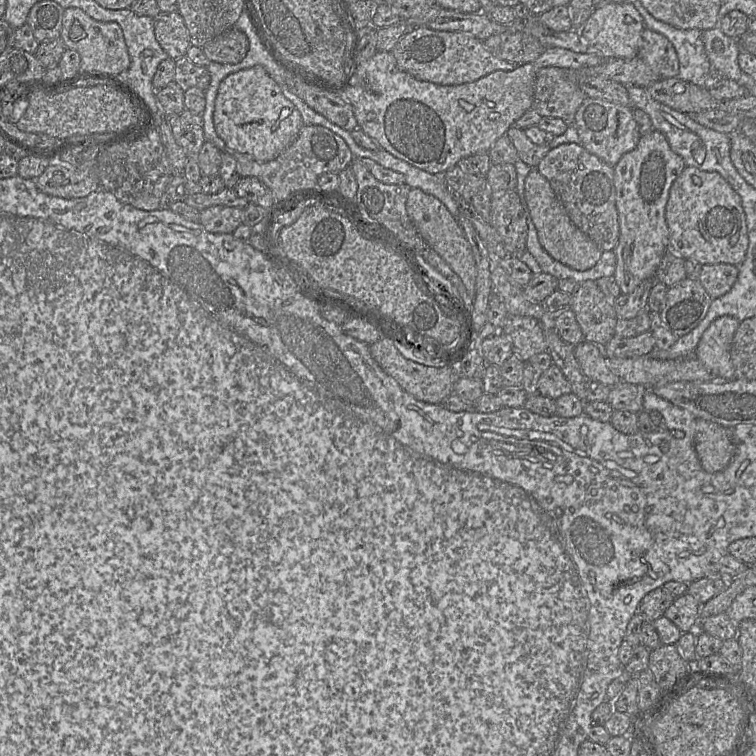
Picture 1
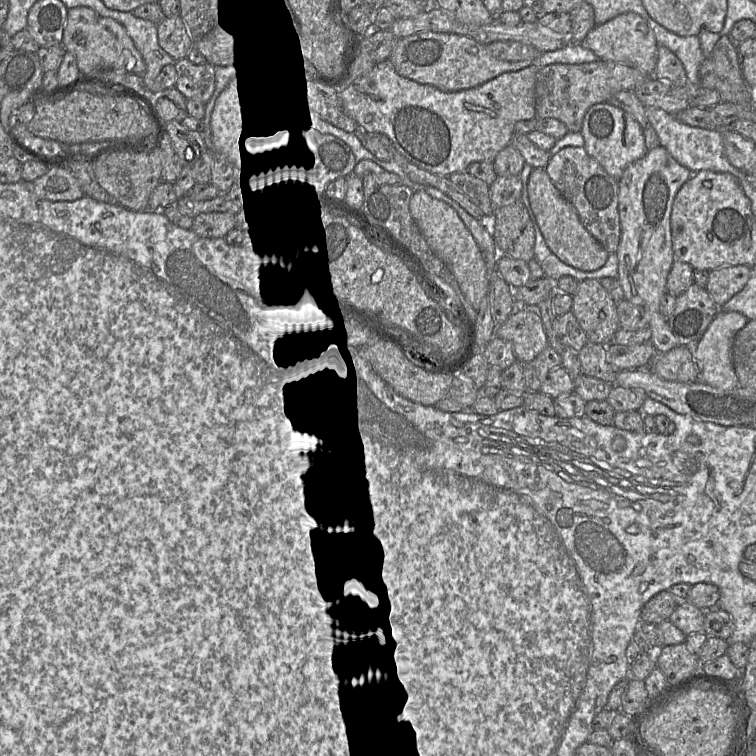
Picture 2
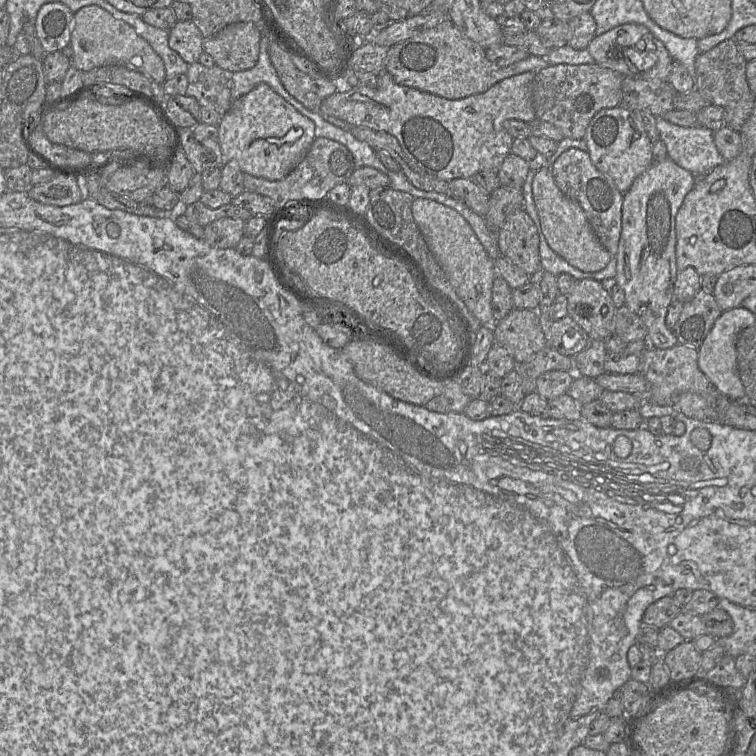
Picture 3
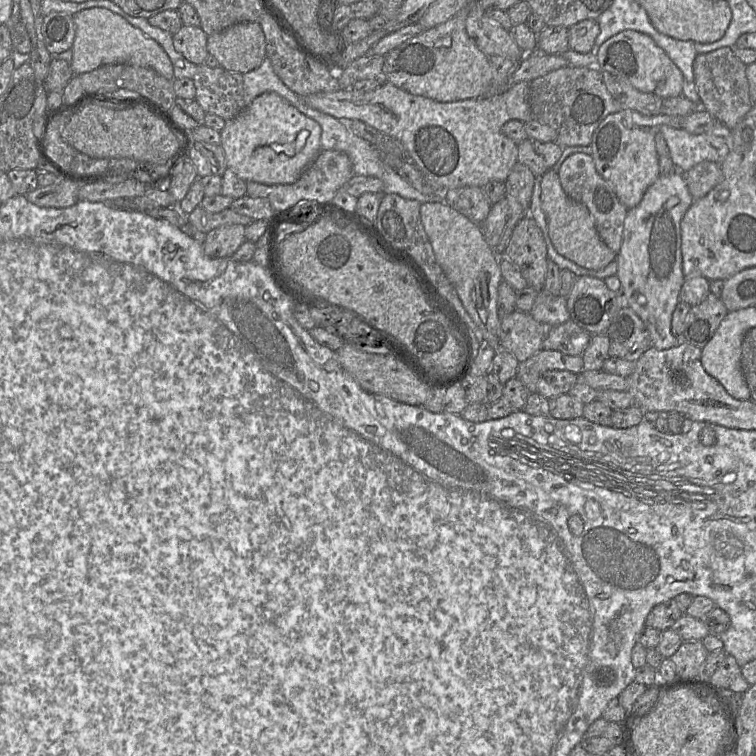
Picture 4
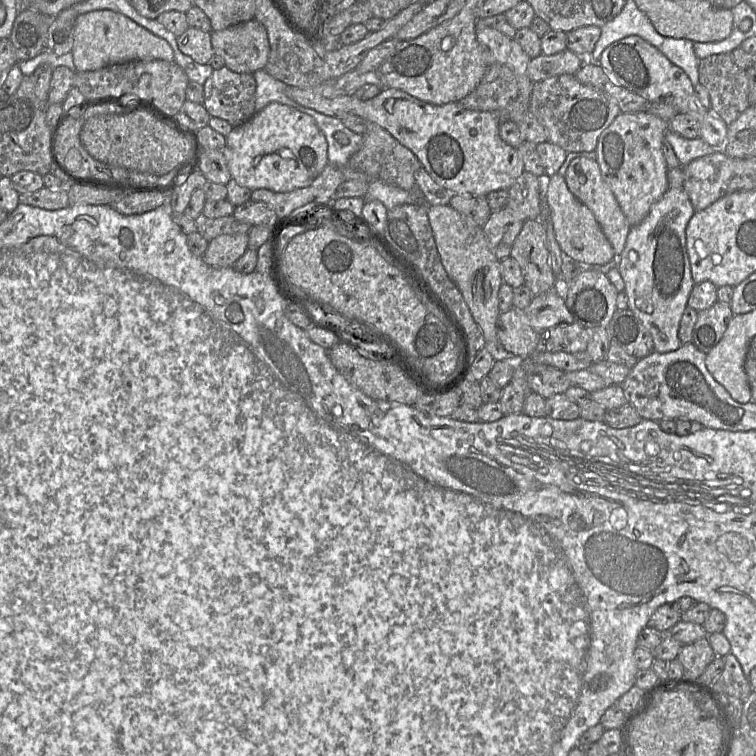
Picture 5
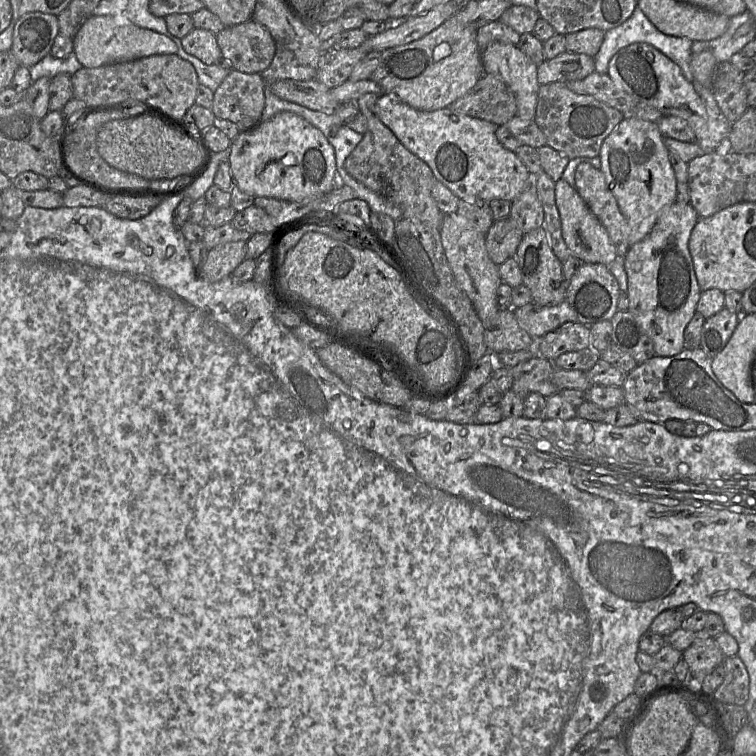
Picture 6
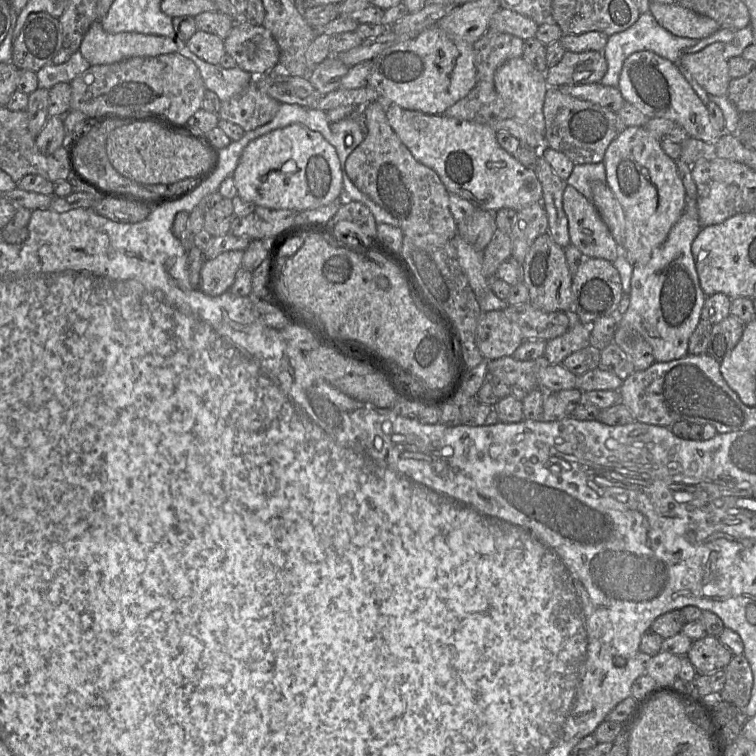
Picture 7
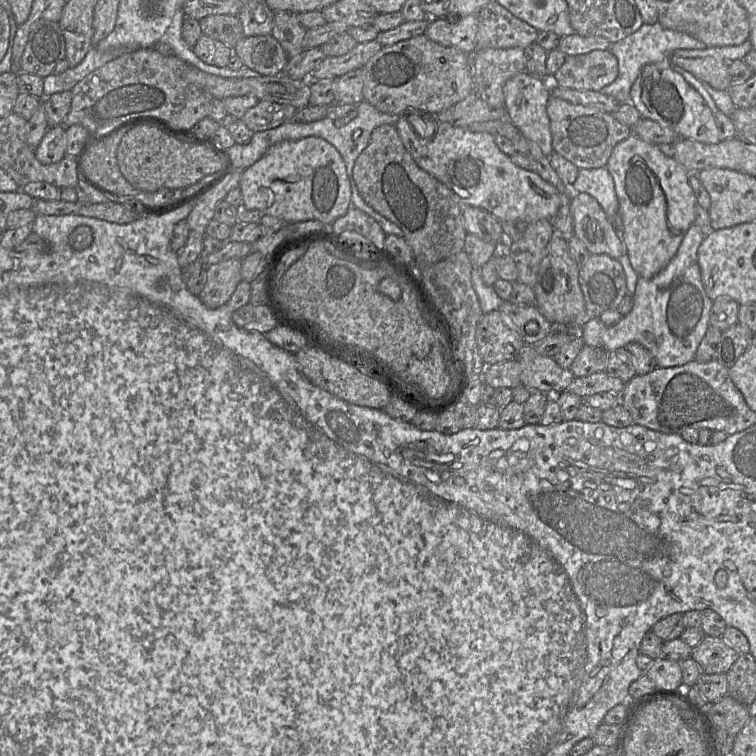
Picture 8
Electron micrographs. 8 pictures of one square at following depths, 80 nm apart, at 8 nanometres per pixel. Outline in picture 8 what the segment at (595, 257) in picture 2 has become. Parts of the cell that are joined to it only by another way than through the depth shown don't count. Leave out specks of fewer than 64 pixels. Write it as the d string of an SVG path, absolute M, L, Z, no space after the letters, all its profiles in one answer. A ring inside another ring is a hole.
M572 192L569 205L573 234L584 243L590 254L607 254L614 259L619 259L622 255L622 241L599 203L586 193Z

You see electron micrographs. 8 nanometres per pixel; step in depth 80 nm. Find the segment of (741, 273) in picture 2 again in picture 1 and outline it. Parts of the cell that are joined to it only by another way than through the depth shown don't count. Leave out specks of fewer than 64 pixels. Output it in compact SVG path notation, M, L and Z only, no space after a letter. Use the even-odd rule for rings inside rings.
M704 264L701 267L698 281L707 294L716 299L726 294L738 276L738 267L732 264Z

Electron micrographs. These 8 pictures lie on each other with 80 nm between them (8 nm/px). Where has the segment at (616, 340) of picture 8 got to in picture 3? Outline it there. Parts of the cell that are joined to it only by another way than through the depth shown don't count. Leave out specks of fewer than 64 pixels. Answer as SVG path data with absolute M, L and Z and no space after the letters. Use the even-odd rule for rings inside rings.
M666 158L654 162L635 179L623 196L622 230L616 257L616 281L625 293L627 307L636 313L648 331L648 343L658 349L678 344L665 323L667 308L673 299L676 266L675 217L696 177Z

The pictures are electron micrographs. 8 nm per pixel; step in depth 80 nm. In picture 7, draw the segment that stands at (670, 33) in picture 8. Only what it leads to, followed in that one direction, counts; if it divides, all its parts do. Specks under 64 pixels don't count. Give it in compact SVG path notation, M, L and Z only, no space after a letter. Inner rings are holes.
M651 13L640 14L639 19L635 24L623 32L619 32L608 36L607 44L603 50L603 54L606 58L608 69L601 80L601 84L606 86L617 87L619 84L619 76L624 61L633 53L639 51L651 51L655 54L668 59L678 69L682 68L684 71L688 71L681 63L681 57L685 53L685 49L692 47L698 43L700 39L680 37L672 34L665 28L663 28L653 17Z

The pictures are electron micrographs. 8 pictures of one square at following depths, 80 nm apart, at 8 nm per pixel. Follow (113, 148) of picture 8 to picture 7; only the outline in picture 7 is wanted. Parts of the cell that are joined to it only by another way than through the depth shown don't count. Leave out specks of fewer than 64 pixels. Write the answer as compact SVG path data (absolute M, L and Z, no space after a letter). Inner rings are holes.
M109 120L97 125L92 122L89 123L86 131L76 141L72 150L72 164L74 169L104 189L132 196L136 195L135 197L139 197L150 203L163 200L166 195L173 195L180 192L180 190L184 190L186 188L185 183L181 185L179 183L141 184L121 175L113 167L106 152L107 137L112 130L122 125L124 125L124 122L121 120Z

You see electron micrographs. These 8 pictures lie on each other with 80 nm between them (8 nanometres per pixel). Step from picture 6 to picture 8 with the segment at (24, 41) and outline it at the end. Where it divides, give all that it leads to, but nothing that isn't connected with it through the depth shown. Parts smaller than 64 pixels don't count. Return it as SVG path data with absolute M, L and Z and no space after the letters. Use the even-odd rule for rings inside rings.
M45 19L34 22L20 61L20 70L44 78L51 75L57 63L64 58L65 39L59 22Z

